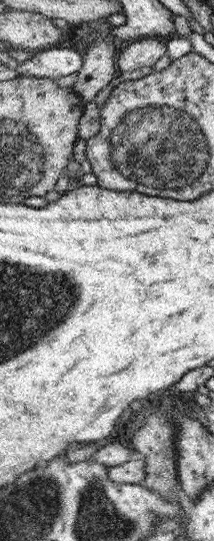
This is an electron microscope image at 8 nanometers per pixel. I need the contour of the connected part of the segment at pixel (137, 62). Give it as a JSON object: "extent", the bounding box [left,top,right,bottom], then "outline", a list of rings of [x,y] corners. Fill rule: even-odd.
{"extent":[118,37,169,72],"outline":[[[145,37],[131,42],[118,57],[119,72],[129,72],[157,64],[169,52],[169,38]]]}

